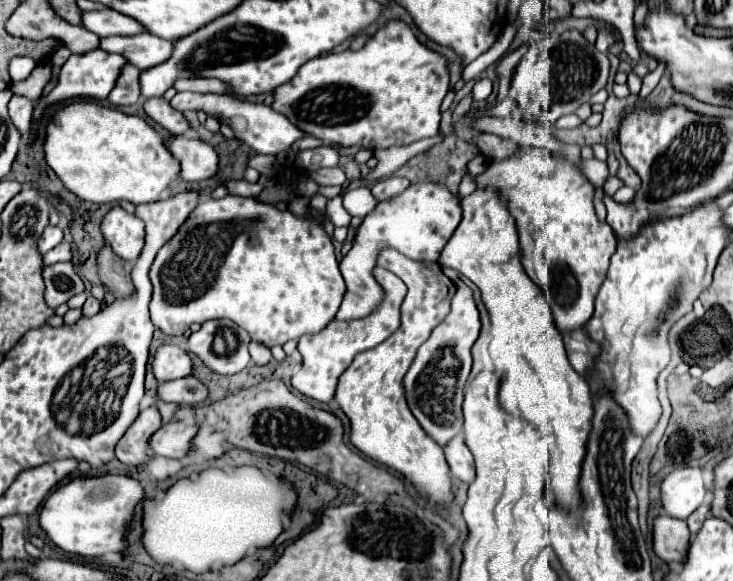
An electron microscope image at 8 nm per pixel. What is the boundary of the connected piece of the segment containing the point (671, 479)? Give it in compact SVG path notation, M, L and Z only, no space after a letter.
M675 469L661 481L663 513L675 519L687 519L703 503L705 493L701 469Z

